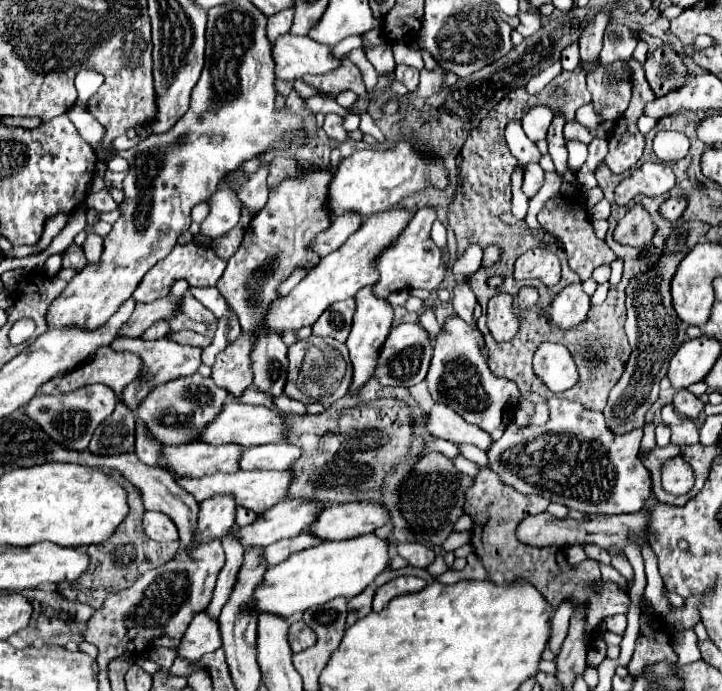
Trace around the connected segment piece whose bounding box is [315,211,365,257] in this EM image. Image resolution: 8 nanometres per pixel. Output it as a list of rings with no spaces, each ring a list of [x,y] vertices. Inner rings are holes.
[[[345,211],[343,215],[335,217],[331,227],[317,235],[317,239],[315,239],[315,253],[325,257],[331,251],[337,251],[363,225],[363,221],[365,221],[365,217],[355,213],[355,211]]]

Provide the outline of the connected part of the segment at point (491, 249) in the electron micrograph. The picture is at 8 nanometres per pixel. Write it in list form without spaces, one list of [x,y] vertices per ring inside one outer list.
[[[487,245],[485,249],[483,249],[483,261],[481,261],[481,267],[483,269],[489,269],[489,267],[493,267],[499,259],[501,259],[501,249],[497,247],[497,245]]]

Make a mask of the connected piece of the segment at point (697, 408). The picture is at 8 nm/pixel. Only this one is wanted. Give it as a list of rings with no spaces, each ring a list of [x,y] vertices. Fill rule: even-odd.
[[[681,389],[673,397],[673,407],[675,407],[675,411],[679,411],[679,415],[683,415],[687,419],[697,419],[701,415],[705,403],[699,397],[695,397],[693,393],[689,393],[687,389]]]

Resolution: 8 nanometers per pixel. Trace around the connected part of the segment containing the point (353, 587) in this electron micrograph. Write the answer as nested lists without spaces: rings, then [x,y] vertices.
[[[369,533],[343,541],[325,541],[317,547],[297,551],[283,563],[267,569],[265,581],[255,591],[255,609],[257,613],[297,617],[305,609],[321,605],[333,597],[351,599],[389,567],[389,545],[391,541],[387,537]]]

